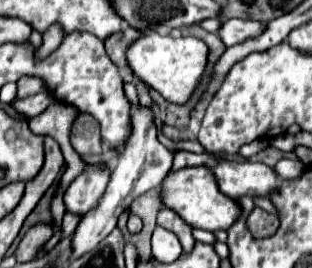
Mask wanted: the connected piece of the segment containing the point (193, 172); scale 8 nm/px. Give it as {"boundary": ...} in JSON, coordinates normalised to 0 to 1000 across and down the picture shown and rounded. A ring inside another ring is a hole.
{"boundary":[[[590,623],[571,638],[538,638],[526,675],[513,683],[513,757],[532,780],[551,780],[571,810],[583,810],[609,847],[654,862],[731,854],[750,817],[769,802],[769,772],[750,743],[724,743],[724,728],[699,720],[699,690],[673,668],[667,623]]]}

